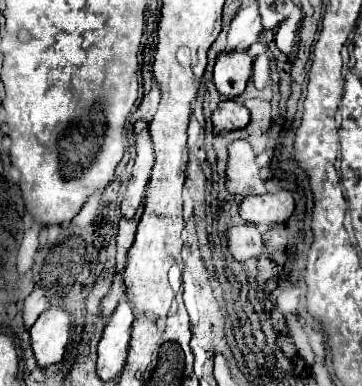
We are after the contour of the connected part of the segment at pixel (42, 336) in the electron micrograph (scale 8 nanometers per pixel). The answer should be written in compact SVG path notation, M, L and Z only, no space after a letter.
M49 307L29 329L31 349L39 367L61 361L69 343L71 317L61 307Z

